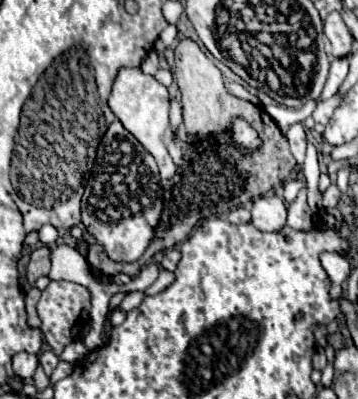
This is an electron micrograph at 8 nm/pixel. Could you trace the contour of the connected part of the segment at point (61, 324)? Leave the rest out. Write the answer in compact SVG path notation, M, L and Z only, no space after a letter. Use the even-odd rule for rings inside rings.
M49 281L37 303L37 313L41 317L41 333L47 345L55 351L55 355L61 355L61 351L79 337L85 321L89 321L91 291L83 285L69 283L69 281Z

